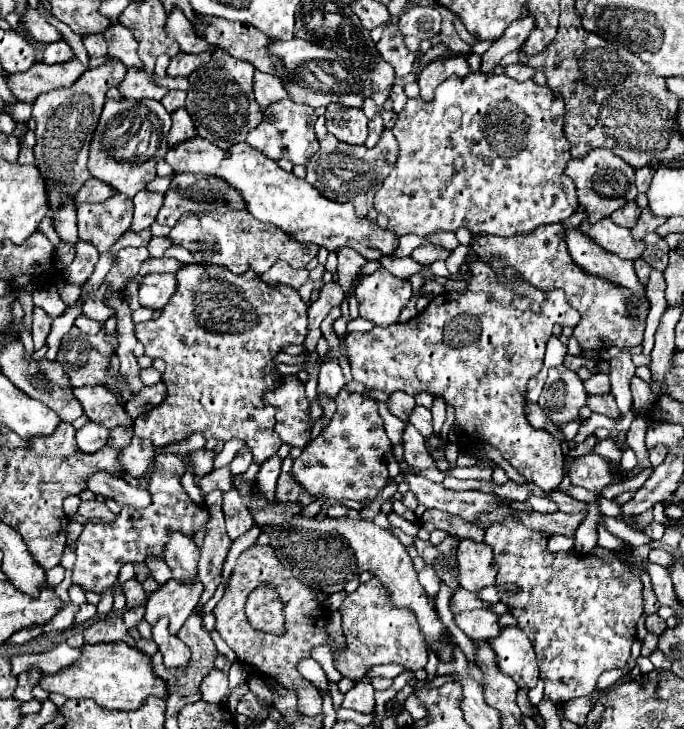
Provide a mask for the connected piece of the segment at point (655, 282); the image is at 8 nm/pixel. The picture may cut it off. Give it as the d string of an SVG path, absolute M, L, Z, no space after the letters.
M653 271L649 277L649 283L645 285L645 297L651 303L649 315L647 315L647 327L645 327L645 339L643 339L643 355L649 355L653 349L653 337L655 329L659 325L659 317L665 309L665 279L661 271Z

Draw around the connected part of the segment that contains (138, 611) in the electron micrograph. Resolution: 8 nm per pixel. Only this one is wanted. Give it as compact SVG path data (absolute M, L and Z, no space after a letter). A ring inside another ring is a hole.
M139 605L135 609L129 609L125 615L123 615L123 621L127 627L137 627L137 623L141 621L141 617L145 615L145 605Z

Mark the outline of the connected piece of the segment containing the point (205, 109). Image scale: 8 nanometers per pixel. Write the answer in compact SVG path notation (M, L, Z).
M215 49L211 61L189 75L185 109L195 119L199 137L207 139L219 149L229 149L229 145L243 143L247 133L263 121L261 109L253 97L253 73L255 67L247 61L239 61L223 49Z

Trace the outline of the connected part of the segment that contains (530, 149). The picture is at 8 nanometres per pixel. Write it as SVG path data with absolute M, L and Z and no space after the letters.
M469 73L467 77L449 77L443 81L437 91L435 99L425 102L416 97L407 99L403 111L397 117L397 125L393 127L393 135L399 141L399 159L391 175L383 181L383 187L375 195L375 209L377 213L385 213L389 217L389 229L397 235L415 233L419 237L427 237L431 233L439 231L457 231L459 227L467 227L471 233L493 233L493 235L519 235L519 233L531 233L539 225L547 223L563 223L563 219L571 217L577 211L577 193L573 181L565 175L565 165L571 159L569 153L569 141L563 133L563 115L565 115L565 103L563 97L555 97L555 93L547 85L537 85L535 81L513 81L505 75L493 75L493 73Z

